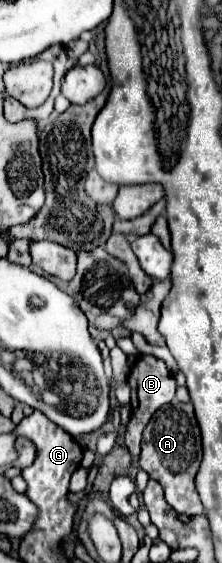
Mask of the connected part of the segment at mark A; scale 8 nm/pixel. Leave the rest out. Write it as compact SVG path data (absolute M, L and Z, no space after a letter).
M169 402L159 408L143 430L143 446L139 456L139 466L157 480L165 490L165 500L179 512L187 516L203 514L203 504L195 490L195 474L201 462L201 434L193 414L193 404Z

